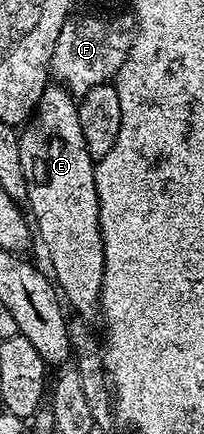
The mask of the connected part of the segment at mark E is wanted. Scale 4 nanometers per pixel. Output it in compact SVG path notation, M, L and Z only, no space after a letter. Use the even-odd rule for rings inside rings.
M50 84L46 86L33 117L30 118L28 122L24 123L23 129L20 131L21 143L19 144L19 160L23 160L23 176L27 180L27 210L31 215L32 225L35 227L36 237L37 234L41 237L41 242L45 245L46 252L49 253L49 262L53 265L51 274L55 279L55 285L58 291L63 295L64 301L71 307L71 310L71 305L73 305L74 311L72 310L72 313L76 315L76 317L93 320L96 314L98 317L99 307L101 305L101 289L103 288L105 261L103 260L103 236L99 228L99 196L95 192L95 172L93 171L95 159L87 152L87 140L83 140L83 128L79 128L77 104L78 99L70 94L64 86L60 84Z

